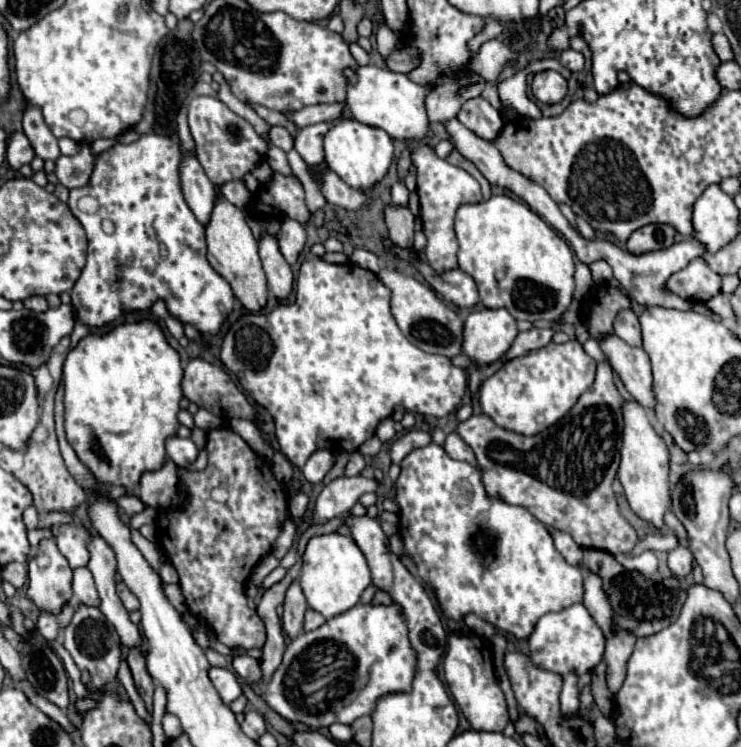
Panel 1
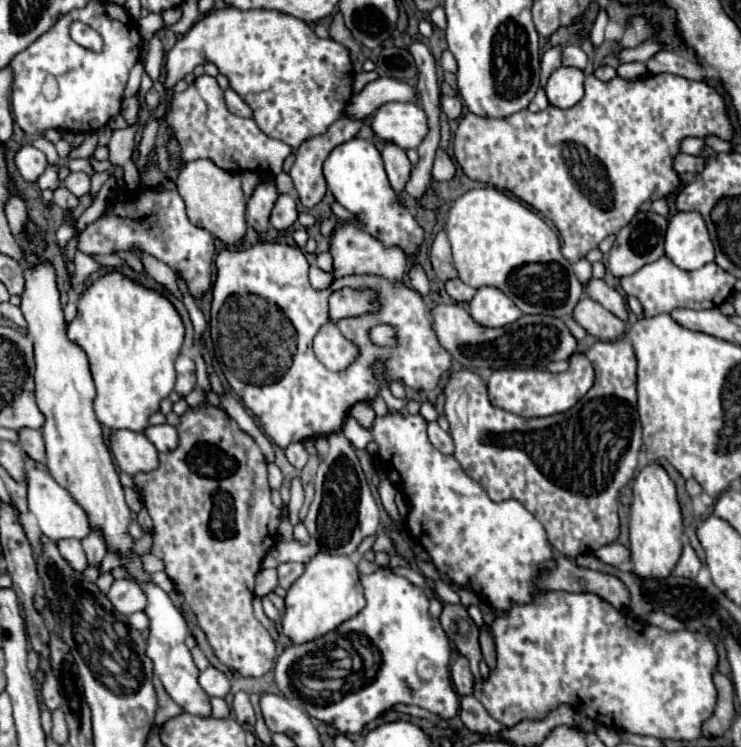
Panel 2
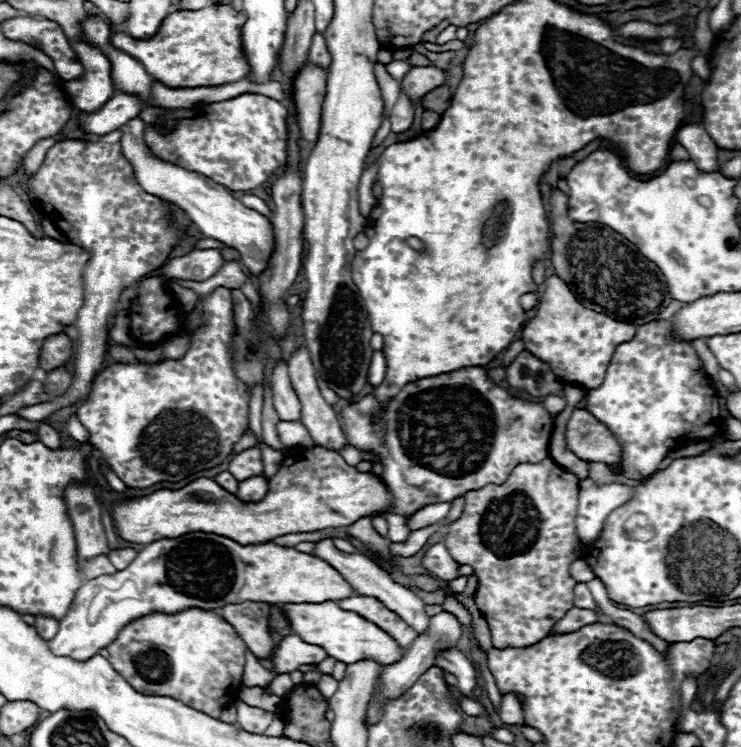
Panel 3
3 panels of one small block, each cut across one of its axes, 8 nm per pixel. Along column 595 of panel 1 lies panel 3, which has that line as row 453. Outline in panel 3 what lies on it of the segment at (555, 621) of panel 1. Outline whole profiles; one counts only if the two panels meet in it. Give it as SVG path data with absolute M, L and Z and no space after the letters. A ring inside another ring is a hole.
M654 320L654 322L648 322L648 324L638 326L638 328L636 328L636 336L634 336L630 342L624 342L624 344L620 344L620 346L614 350L612 360L610 360L610 364L608 364L608 368L606 368L604 382L602 382L598 388L586 390L586 396L584 396L584 400L586 400L586 410L588 410L594 418L598 418L602 424L606 424L606 428L612 432L612 436L614 436L614 438L618 440L618 444L622 446L622 458L620 458L620 462L616 464L618 470L620 470L620 474L626 476L626 478L632 478L632 480L640 480L640 482L646 480L650 474L656 474L656 454L666 454L666 452L674 449L670 448L672 440L678 440L678 438L710 438L710 436L716 436L716 434L720 432L720 420L722 420L722 418L720 418L720 404L718 404L718 394L716 394L716 390L714 390L714 382L706 376L704 366L702 366L702 360L698 358L696 350L694 350L688 342L672 336L670 330L672 330L670 320Z

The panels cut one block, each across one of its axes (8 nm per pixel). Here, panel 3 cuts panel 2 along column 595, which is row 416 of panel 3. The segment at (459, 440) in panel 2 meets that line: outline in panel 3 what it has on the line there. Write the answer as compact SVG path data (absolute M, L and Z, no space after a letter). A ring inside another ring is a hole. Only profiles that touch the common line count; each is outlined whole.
M466 366L454 372L416 380L408 384L388 410L372 422L372 412L378 410L374 394L368 394L356 404L344 408L344 430L352 446L364 450L376 450L384 460L384 482L394 496L392 512L400 516L412 516L426 504L450 502L464 496L470 490L484 488L486 484L504 484L510 472L518 464L534 464L548 456L548 444L554 420L542 404L514 398L502 386L492 382L484 366Z

